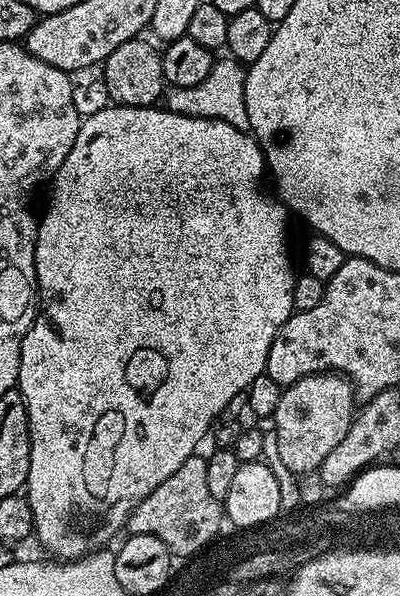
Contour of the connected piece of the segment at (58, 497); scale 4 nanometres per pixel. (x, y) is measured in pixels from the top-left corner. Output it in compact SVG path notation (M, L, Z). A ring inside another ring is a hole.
M107 105L101 111L96 111L92 116L85 118L78 129L78 137L74 137L74 145L62 161L62 165L56 171L52 183L52 196L48 199L48 208L43 208L40 215L40 228L36 238L36 285L38 288L38 314L32 323L32 327L24 334L22 349L20 350L20 368L16 378L18 389L28 406L28 432L30 433L30 473L26 484L26 498L30 505L32 514L32 526L34 528L34 539L37 539L46 550L49 551L51 558L56 561L71 561L73 559L83 559L84 556L92 554L109 546L108 542L115 537L119 531L125 530L128 518L132 510L142 502L166 477L174 477L178 469L182 466L182 461L186 461L190 456L197 454L200 442L204 439L204 434L213 430L214 424L223 416L226 405L234 401L234 397L245 394L248 386L254 381L254 377L265 374L270 357L270 345L274 345L274 337L278 329L296 311L295 307L295 285L298 278L298 267L292 264L292 251L288 248L288 219L290 212L283 202L275 194L267 195L260 191L260 174L265 174L266 164L264 162L264 152L260 150L256 136L230 125L226 121L217 119L207 119L206 117L190 117L189 115L179 115L159 106L150 107L122 107L119 105Z

